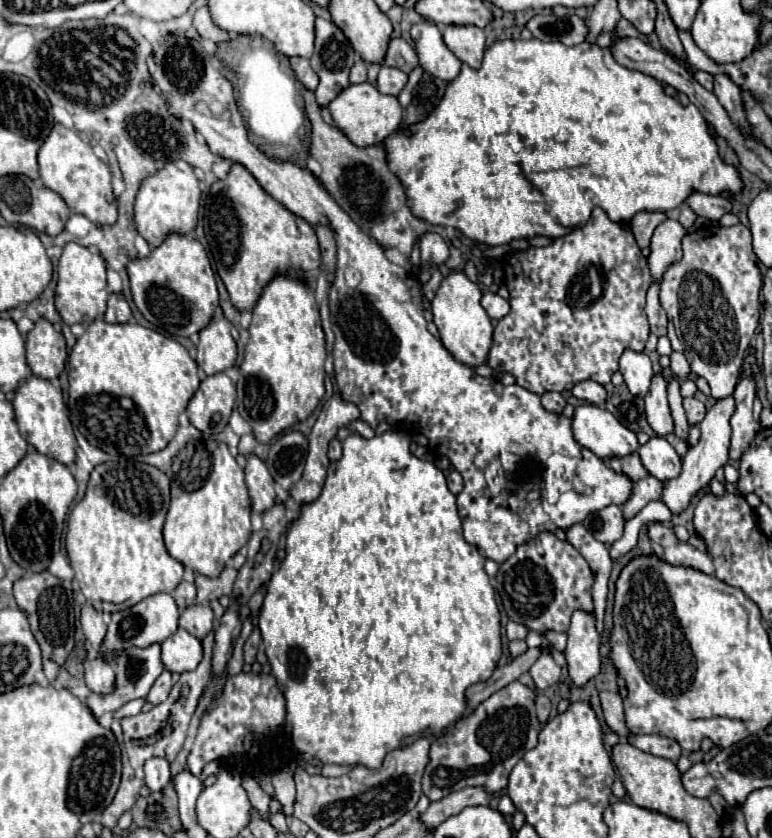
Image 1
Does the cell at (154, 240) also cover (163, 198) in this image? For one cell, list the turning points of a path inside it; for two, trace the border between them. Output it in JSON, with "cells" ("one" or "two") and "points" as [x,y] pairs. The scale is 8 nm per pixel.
{"cells":"one","points":[[153,225]]}

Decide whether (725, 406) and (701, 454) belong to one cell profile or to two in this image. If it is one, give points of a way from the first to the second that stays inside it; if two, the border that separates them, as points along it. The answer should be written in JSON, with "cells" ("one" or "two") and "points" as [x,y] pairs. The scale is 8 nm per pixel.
{"cells":"one","points":[[712,421],[704,457]]}

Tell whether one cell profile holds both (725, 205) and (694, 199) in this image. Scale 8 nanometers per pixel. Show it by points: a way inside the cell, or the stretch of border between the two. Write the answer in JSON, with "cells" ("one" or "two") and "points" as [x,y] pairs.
{"cells":"one","points":[[724,204]]}

